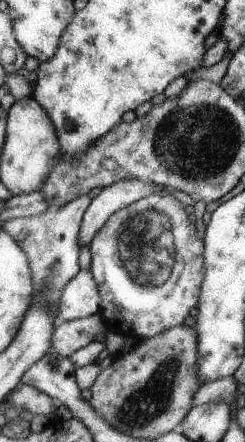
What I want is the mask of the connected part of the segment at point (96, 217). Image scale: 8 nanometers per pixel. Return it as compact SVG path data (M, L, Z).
M120 180L104 186L96 197L90 200L84 210L77 233L77 244L87 246L94 234L117 209L129 206L132 202L150 194L167 191L167 188L155 186L142 180Z

